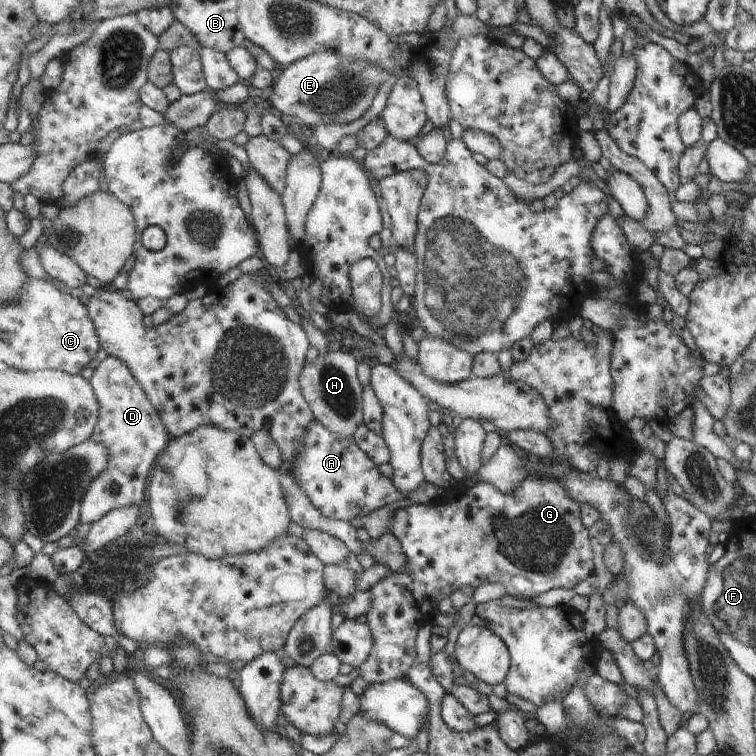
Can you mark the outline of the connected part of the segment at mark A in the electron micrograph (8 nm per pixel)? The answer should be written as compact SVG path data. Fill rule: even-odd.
M317 420L306 428L304 434L301 437L306 448L292 461L292 471L313 504L329 518L344 521L363 518L387 504L410 498L415 504L429 505L448 488L425 482L410 493L401 492L391 478L385 478L379 472L377 463L361 450L355 440L337 437Z

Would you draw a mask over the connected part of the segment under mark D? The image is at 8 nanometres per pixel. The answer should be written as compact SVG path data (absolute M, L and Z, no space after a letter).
M107 356L94 370L89 382L100 402L100 419L90 440L108 449L110 463L104 473L90 484L84 496L80 512L84 528L98 523L112 510L139 507L145 502L147 478L151 477L155 454L163 454L171 436L140 380L121 359Z

